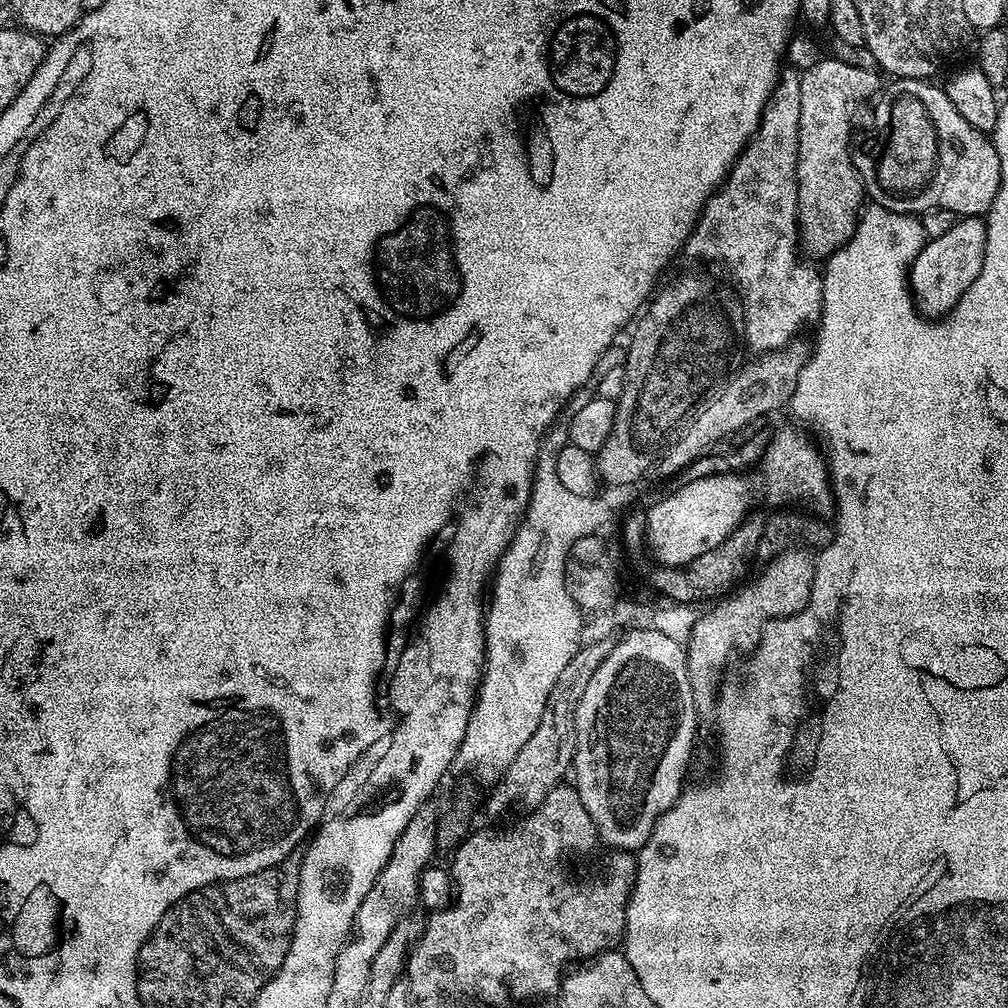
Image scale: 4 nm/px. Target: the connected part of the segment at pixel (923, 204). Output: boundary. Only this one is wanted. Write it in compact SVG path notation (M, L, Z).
M908 80L908 88L920 92L920 100L928 104L928 112L932 112L932 120L936 120L936 128L940 128L940 172L936 172L936 184L932 184L920 200L888 200L892 212L922 214L931 208L945 208L958 218L983 217L992 209L998 194L1001 153L996 152L985 133L974 130L974 126L954 110L954 102L950 102L943 87L935 88L928 80Z

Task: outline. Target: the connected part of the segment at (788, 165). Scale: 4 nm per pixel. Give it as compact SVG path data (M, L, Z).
M785 67L780 73L780 81L772 92L772 99L764 107L764 113L760 119L760 129L752 135L751 140L744 146L739 158L732 164L724 183L712 193L708 201L704 203L704 209L700 211L700 217L692 228L686 241L686 252L689 252L696 260L705 260L708 264L721 264L726 271L732 275L731 283L738 293L744 313L744 331L742 333L743 343L753 348L753 353L763 354L765 352L776 352L780 348L786 348L793 340L801 335L800 331L808 323L819 321L820 313L824 306L824 281L821 273L811 268L813 265L800 264L802 261L802 249L800 242L800 225L797 221L798 214L798 182L796 181L796 167L798 166L798 126L800 125L800 107L802 106L802 86L800 85L801 73L794 69Z

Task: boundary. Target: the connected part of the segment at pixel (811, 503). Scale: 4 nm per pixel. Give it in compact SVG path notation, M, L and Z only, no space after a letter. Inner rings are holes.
M788 432L781 440L772 440L764 457L760 460L760 492L776 506L788 506L791 500L797 500L808 507L809 513L821 518L827 517L834 508L834 497L830 487L828 465L821 449L808 440Z

